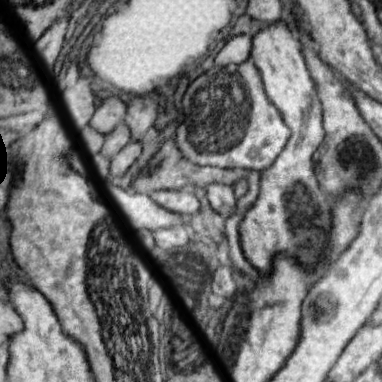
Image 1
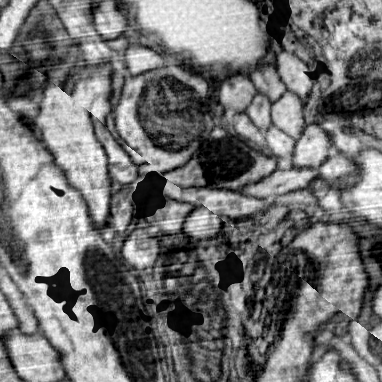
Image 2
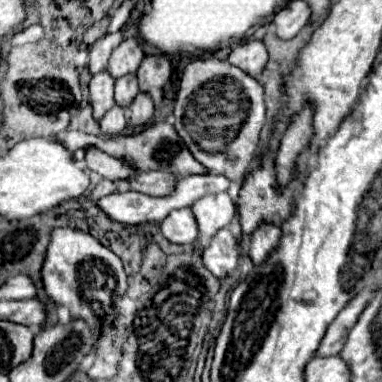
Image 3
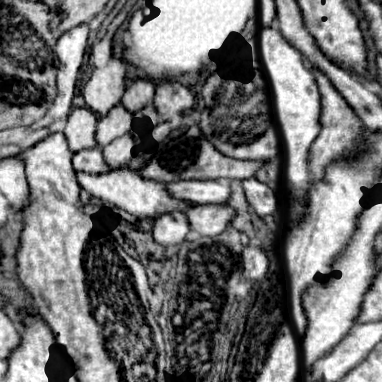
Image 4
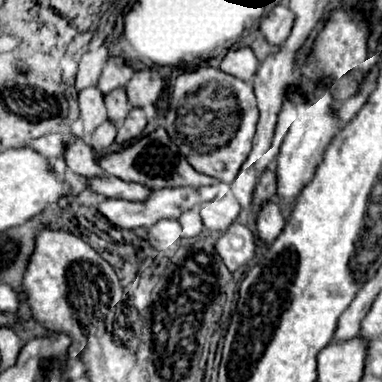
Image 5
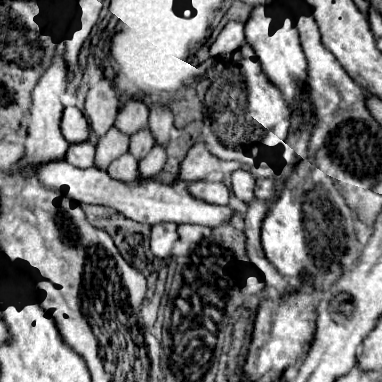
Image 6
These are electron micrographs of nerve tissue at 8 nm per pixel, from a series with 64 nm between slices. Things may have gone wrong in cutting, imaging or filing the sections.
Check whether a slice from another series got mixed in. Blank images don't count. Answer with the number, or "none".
none

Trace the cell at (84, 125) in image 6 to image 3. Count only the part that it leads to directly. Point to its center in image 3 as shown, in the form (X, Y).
(115, 170)

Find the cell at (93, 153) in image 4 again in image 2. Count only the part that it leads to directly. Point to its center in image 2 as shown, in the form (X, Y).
(280, 182)

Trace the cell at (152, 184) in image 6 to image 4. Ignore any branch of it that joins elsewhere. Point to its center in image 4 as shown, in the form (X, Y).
(124, 189)

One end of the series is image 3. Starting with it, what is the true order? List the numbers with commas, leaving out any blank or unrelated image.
3, 5, 2, 4, 1, 6

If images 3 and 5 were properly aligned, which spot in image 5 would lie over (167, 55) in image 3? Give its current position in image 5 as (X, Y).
(158, 63)

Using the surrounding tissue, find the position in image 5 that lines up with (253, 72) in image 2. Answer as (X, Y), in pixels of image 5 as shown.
(127, 75)

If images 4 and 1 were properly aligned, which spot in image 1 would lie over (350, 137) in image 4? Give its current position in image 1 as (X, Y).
(354, 143)

